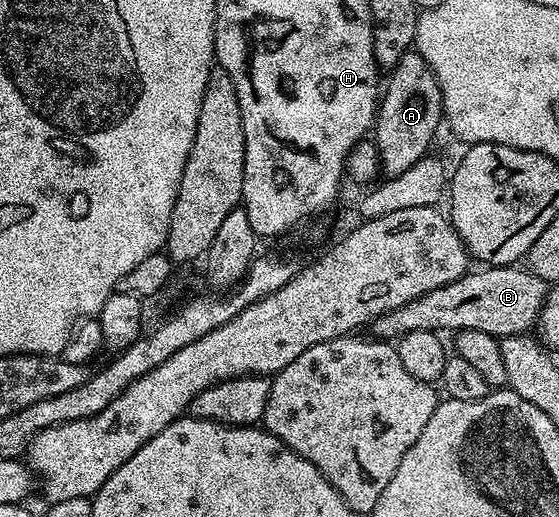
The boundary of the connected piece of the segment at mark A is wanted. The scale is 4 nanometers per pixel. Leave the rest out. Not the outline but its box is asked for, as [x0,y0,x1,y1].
[373,52,443,178]

